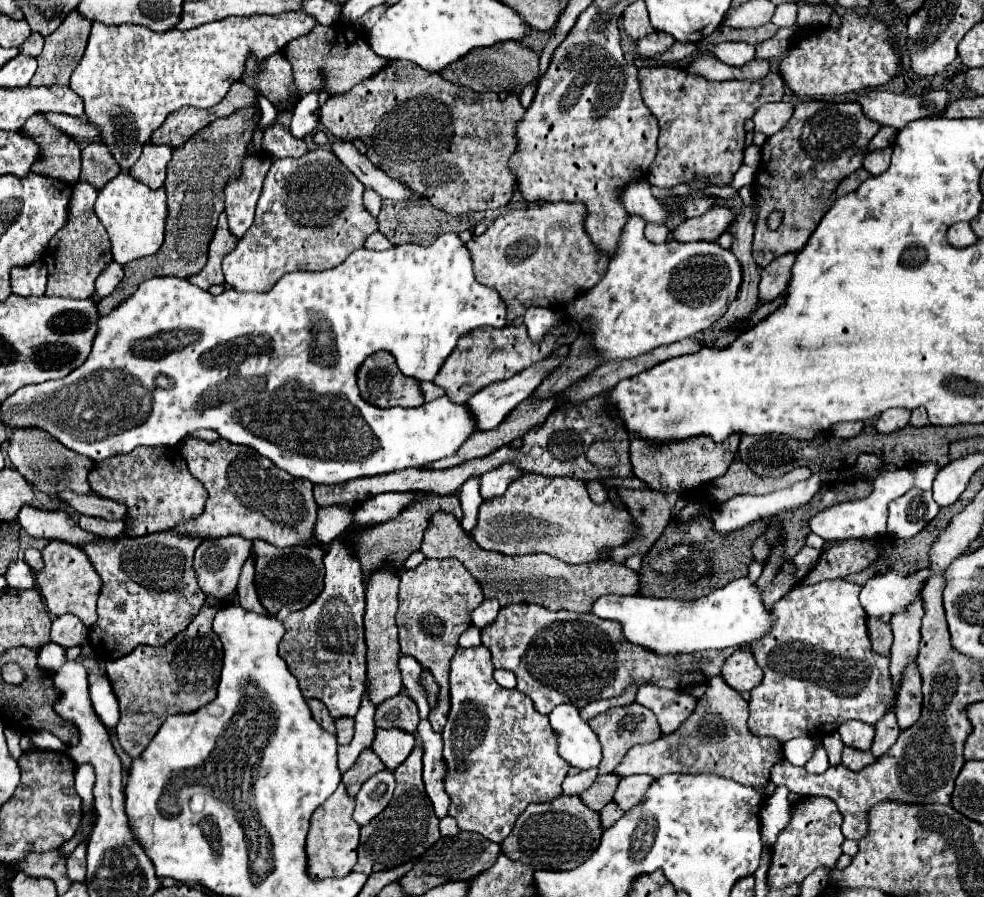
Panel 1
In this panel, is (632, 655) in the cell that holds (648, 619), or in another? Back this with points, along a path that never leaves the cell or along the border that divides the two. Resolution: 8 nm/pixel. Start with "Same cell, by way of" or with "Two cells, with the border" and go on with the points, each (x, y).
Two cells, with the border (591, 613), (606, 620), (618, 621), (621, 626), (621, 633), (628, 642), (642, 648), (647, 648), (660, 656), (690, 655), (706, 650), (722, 650)

